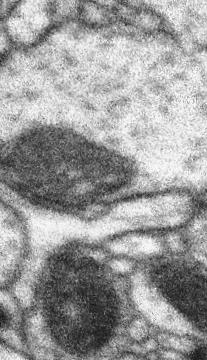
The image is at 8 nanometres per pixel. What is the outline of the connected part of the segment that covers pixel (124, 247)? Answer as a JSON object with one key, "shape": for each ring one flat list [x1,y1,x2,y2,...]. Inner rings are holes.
{"shape":[[133,232,101,244,109,258,129,258,135,264,143,260,157,260,169,254,163,248,163,236,153,236,149,232]]}

